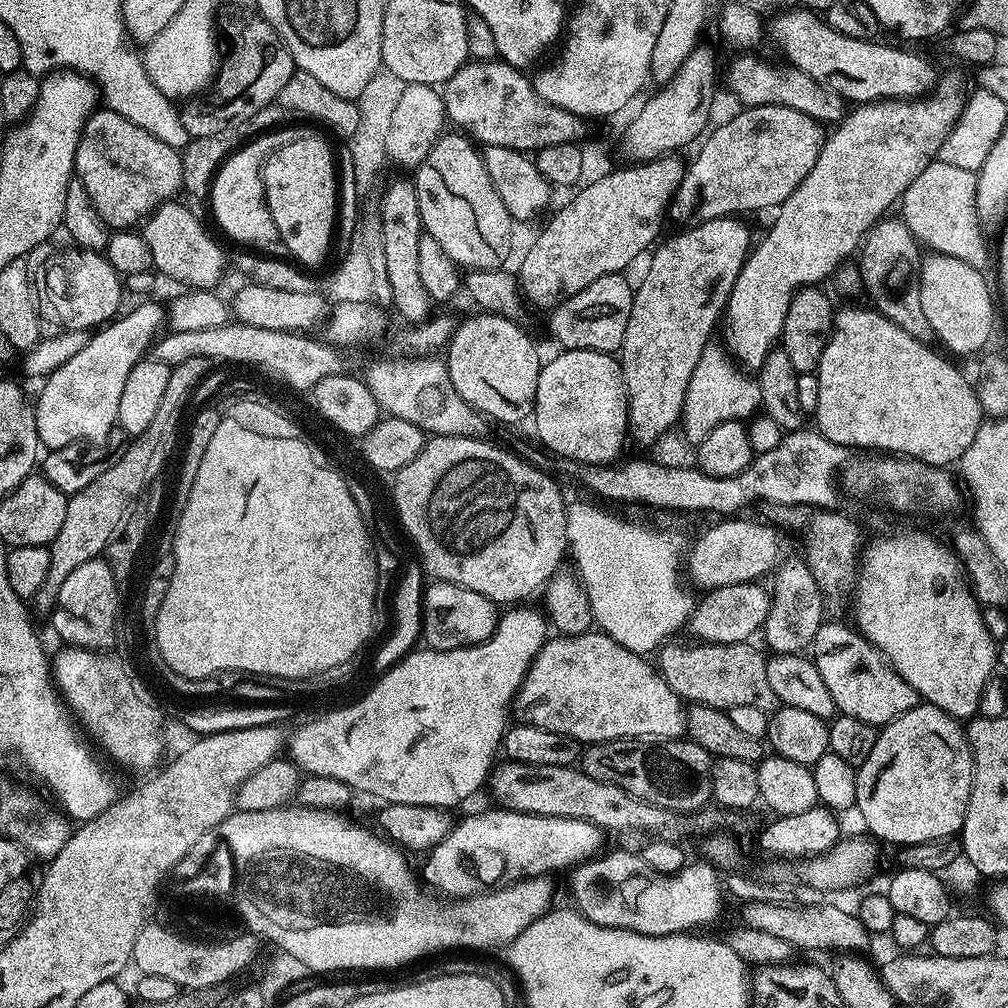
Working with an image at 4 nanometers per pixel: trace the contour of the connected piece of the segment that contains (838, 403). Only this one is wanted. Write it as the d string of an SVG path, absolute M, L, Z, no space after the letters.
M844 308L835 313L832 321L832 334L828 337L828 344L822 350L820 364L816 367L815 376L818 378L818 406L814 413L816 419L815 427L830 442L843 444L849 450L855 448L881 448L879 451L884 454L895 454L910 460L921 460L924 464L932 464L935 468L955 465L966 454L966 446L974 442L982 423L982 413L980 403L976 397L975 387L951 364L948 360L943 360L934 349L925 341L915 340L906 330L894 326L894 322L886 319L881 312L864 308Z

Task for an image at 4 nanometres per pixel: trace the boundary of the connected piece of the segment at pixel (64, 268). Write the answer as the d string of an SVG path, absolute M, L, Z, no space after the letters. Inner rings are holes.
M83 250L71 251L61 256L53 255L43 269L44 292L48 295L48 304L56 311L55 319L67 330L88 332L99 329L121 311L122 277L114 270L114 266L110 266L107 255Z

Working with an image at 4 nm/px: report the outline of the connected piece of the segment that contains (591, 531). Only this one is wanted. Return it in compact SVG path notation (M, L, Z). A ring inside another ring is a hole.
M576 500L566 507L566 538L570 545L571 559L572 556L576 559L578 579L588 595L595 627L614 638L614 642L626 646L626 650L647 657L648 652L655 653L665 641L675 637L672 635L683 624L685 627L691 621L694 599L680 585L682 552L680 556L680 544L670 533L619 520L588 500Z

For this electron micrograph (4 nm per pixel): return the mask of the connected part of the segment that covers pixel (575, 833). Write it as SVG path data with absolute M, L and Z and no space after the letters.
M491 807L465 820L459 819L450 834L427 853L425 879L432 880L447 897L467 897L468 876L474 883L485 884L485 889L492 890L497 886L517 884L531 876L548 876L563 868L575 869L593 859L601 851L600 843L606 839L602 829L578 818L539 816Z

